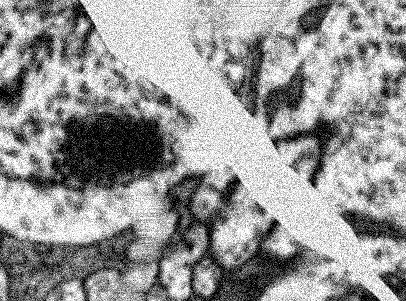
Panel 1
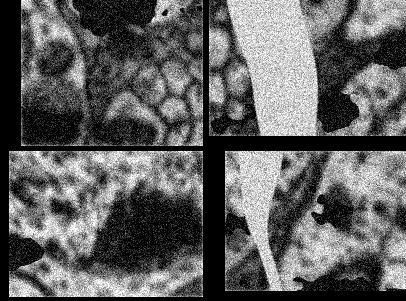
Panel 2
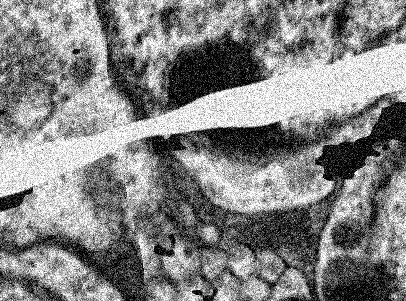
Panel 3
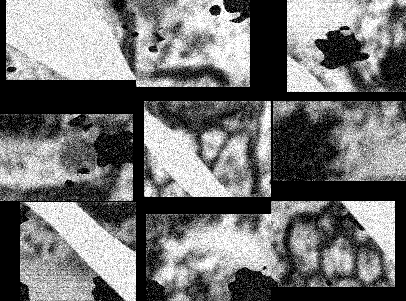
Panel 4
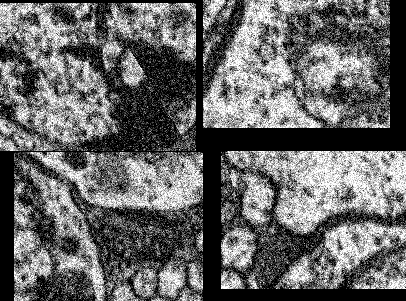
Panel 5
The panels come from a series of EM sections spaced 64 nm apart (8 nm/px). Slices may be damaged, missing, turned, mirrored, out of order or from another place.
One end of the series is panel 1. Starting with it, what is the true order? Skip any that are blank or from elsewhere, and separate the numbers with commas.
1, 2, 3, 5, 4

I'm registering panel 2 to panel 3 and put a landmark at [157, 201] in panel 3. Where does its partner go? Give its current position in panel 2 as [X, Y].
[217, 2]

